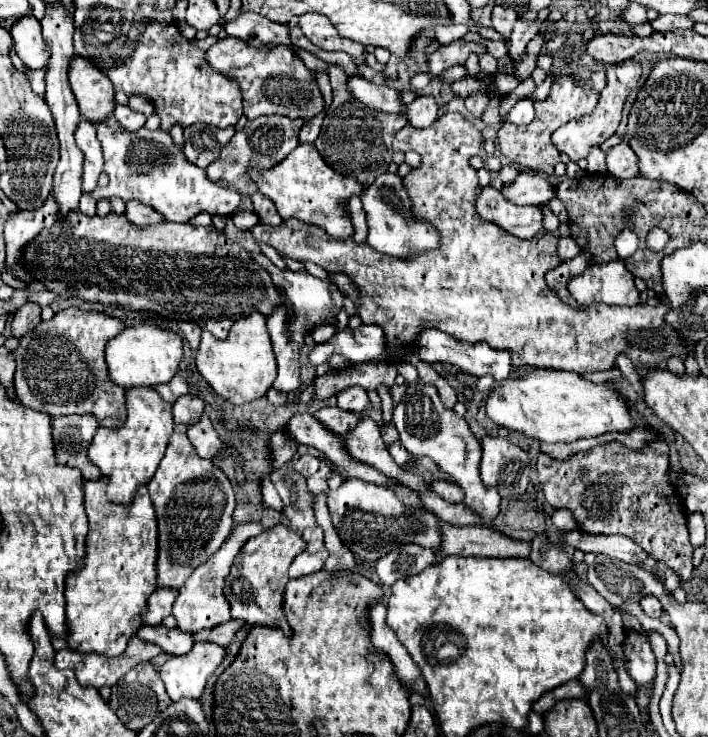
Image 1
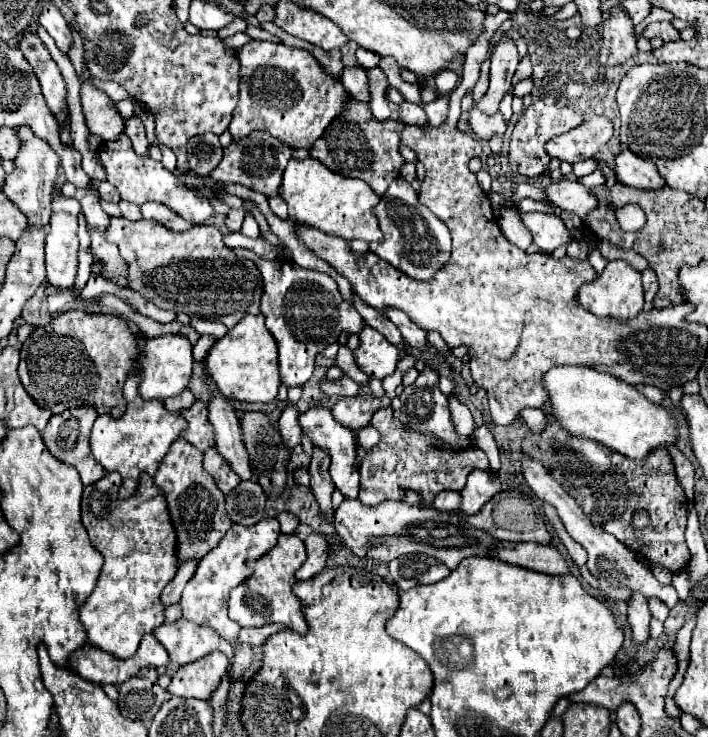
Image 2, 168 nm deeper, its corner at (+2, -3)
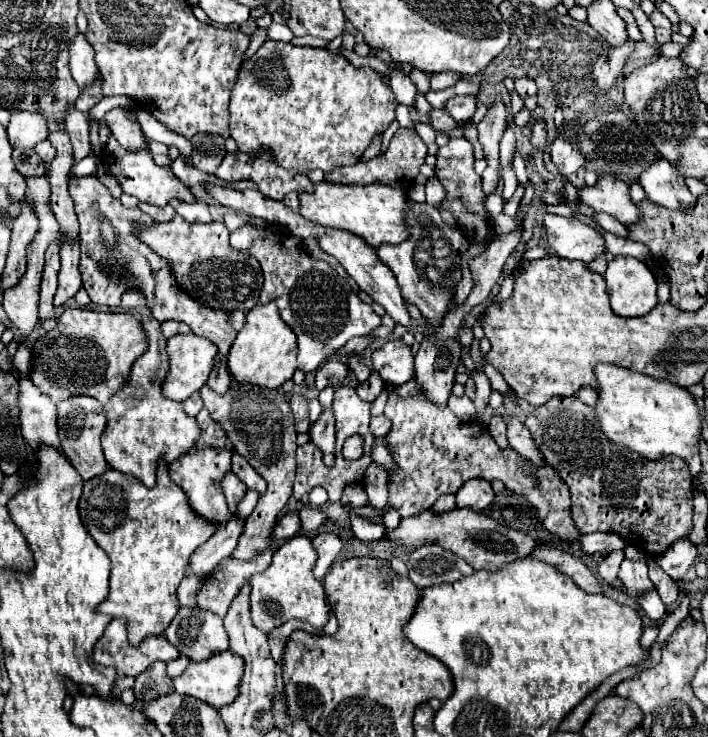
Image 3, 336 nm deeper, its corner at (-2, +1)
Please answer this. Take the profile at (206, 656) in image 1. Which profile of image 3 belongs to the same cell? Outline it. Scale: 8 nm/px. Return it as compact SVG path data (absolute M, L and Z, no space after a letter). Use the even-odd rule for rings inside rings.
M224 650L200 664L188 664L172 682L178 694L188 694L214 708L222 708L236 698L236 684L242 674L244 660L230 650Z

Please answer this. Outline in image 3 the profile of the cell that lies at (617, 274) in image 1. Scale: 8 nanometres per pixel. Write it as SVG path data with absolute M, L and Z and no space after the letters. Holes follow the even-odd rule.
M614 256L604 274L612 312L624 318L648 314L656 302L656 278L644 262L630 256Z

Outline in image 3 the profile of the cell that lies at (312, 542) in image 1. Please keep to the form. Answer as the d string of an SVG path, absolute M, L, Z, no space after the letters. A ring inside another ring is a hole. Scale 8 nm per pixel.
M320 532L312 538L312 542L314 542L314 548L318 552L318 560L316 560L316 566L314 566L314 576L322 582L326 572L330 570L332 562L336 560L340 548L342 548L342 540L334 532Z

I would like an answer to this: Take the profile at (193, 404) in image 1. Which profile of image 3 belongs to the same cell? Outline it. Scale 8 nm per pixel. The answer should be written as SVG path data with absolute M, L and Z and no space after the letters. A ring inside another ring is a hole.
M206 408L200 410L200 414L196 416L198 424L200 424L200 440L196 442L196 446L204 448L204 446L212 446L212 448L224 448L226 446L226 432L220 428L220 424L210 416L210 412Z

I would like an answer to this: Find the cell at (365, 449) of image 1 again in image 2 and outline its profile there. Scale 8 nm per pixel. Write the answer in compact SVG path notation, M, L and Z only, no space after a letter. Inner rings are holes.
M364 426L360 432L358 432L358 442L362 448L370 448L370 444L376 444L380 440L378 432L374 426Z

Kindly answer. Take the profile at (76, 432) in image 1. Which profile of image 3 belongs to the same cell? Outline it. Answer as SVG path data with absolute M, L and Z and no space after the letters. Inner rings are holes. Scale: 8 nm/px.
M76 396L76 400L64 400L64 404L58 404L60 446L84 480L100 476L108 468L108 462L104 460L104 454L100 448L100 434L104 430L104 424L106 424L106 418L98 400L92 400L88 396Z

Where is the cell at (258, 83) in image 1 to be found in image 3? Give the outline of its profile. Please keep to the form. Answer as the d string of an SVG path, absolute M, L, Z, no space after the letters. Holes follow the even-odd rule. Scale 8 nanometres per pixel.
M266 40L238 72L230 98L230 136L236 140L240 152L270 146L276 162L296 174L308 174L316 168L330 172L338 166L354 164L364 154L374 132L384 132L394 120L396 104L392 90L372 68L356 68L342 54L334 56L326 48Z

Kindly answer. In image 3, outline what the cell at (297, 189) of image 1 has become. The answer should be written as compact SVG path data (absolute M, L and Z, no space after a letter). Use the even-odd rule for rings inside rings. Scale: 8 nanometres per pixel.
M318 182L314 192L302 192L300 198L300 214L308 220L314 220L322 226L332 226L340 230L348 230L352 234L362 236L370 246L378 248L380 244L400 244L408 238L408 230L404 228L404 212L408 212L408 196L400 188L388 188L384 184L332 184Z

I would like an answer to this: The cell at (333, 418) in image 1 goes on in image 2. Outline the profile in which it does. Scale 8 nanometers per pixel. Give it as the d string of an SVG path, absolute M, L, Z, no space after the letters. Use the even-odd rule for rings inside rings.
M358 394L352 398L340 398L332 406L332 414L342 426L350 430L360 430L362 426L370 424L372 414L380 408L382 408L380 398L374 398L372 394Z

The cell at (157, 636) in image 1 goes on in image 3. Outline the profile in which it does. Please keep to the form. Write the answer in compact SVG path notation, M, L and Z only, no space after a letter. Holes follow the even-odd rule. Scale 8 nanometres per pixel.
M180 608L164 630L164 636L192 662L206 660L228 648L228 634L224 632L222 618L200 608Z

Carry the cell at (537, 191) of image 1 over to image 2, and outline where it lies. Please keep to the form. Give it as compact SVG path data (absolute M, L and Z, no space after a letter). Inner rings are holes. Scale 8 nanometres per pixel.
M560 180L554 182L548 190L546 196L560 206L566 212L576 212L582 220L586 220L586 214L598 204L596 196L592 194L590 188L586 188L580 182L572 182L572 180Z

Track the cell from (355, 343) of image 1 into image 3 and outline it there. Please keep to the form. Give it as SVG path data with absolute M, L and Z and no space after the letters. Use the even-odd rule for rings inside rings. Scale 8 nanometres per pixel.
M390 340L372 354L374 370L392 386L400 386L414 378L414 356L402 340Z

